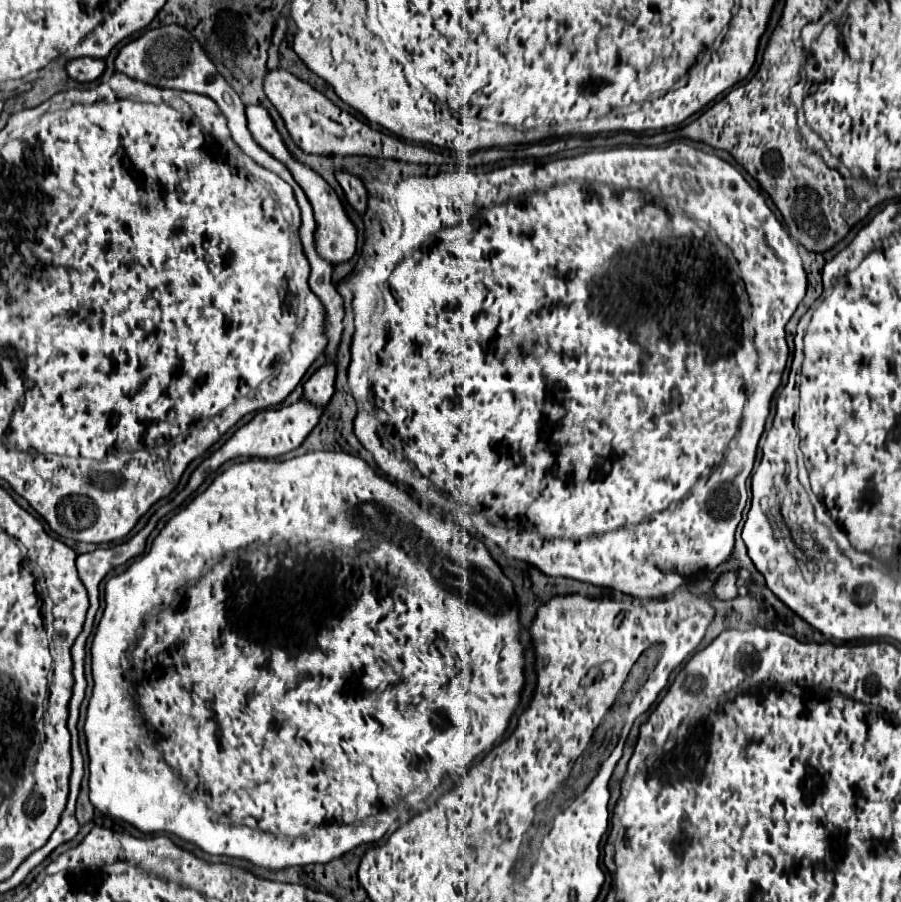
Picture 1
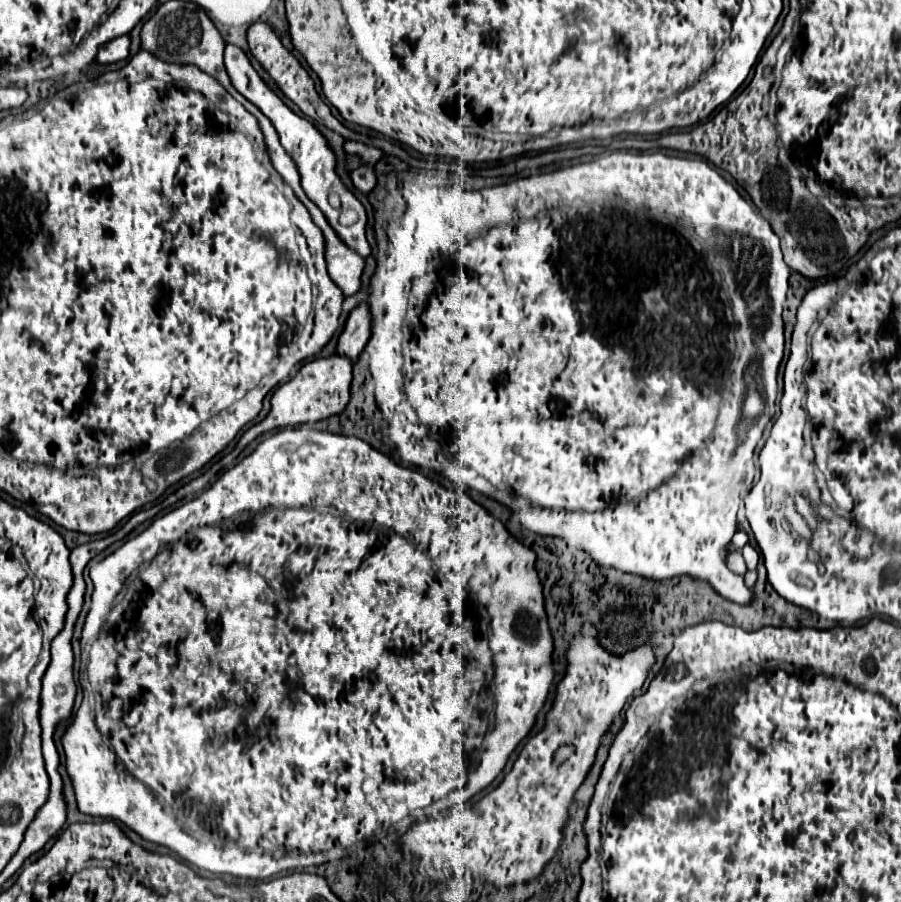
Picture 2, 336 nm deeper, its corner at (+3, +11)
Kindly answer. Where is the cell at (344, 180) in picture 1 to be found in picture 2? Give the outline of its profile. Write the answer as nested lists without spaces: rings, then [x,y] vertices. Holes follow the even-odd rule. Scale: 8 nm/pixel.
[[[362,165],[352,171],[352,183],[360,193],[370,193],[376,185],[376,175],[370,165]]]

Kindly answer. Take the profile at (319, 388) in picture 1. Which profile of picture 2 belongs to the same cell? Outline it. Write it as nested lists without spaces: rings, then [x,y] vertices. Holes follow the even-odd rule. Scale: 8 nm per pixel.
[[[362,303],[350,313],[346,327],[338,339],[336,353],[356,361],[360,351],[364,349],[368,337],[370,337],[370,311],[368,311],[368,305]]]

